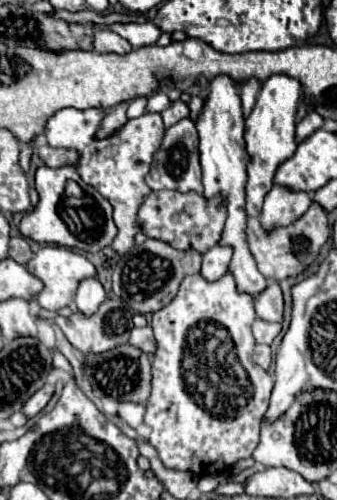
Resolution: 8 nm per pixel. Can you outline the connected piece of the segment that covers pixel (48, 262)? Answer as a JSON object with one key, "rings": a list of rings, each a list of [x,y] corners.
{"rings":[[[44,246],[44,248],[40,248],[32,256],[32,260],[26,264],[26,268],[44,282],[44,288],[36,296],[36,302],[42,308],[46,308],[46,310],[58,310],[58,308],[68,306],[74,300],[78,282],[82,278],[88,278],[88,276],[94,276],[96,274],[96,268],[88,262],[86,256],[74,252],[74,250],[66,248],[66,246]]]}

